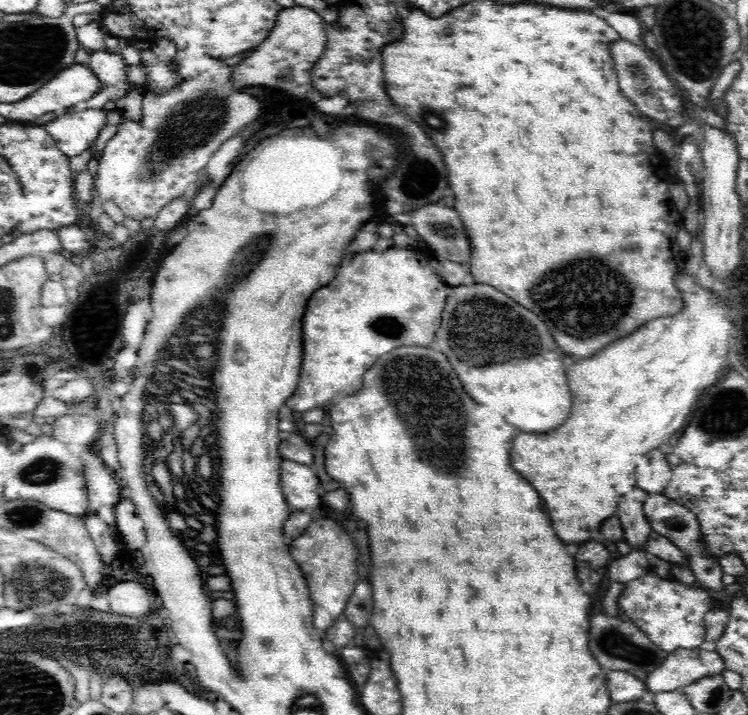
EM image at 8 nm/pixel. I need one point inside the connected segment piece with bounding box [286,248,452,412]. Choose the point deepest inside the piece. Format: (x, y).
(367, 311)

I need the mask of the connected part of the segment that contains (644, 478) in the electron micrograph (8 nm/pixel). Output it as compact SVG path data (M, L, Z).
M659 448L644 454L636 466L637 486L648 495L662 493L672 478L667 460L667 449Z

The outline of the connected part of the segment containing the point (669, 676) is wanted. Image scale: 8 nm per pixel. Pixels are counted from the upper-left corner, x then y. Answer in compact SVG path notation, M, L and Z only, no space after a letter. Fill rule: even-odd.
M711 646L676 649L646 676L647 697L659 692L679 690L699 678L721 674L725 669L722 657Z

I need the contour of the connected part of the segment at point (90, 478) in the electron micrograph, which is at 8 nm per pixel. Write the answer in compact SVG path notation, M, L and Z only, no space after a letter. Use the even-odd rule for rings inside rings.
M93 452L82 454L81 460L85 465L89 510L97 512L105 505L115 508L121 502L120 498L124 498L126 494L120 492L122 488L116 484L118 479L112 476L114 473L103 466L104 462L100 458L97 459Z

